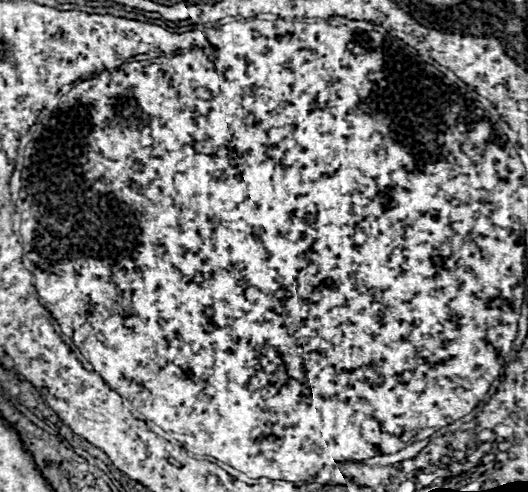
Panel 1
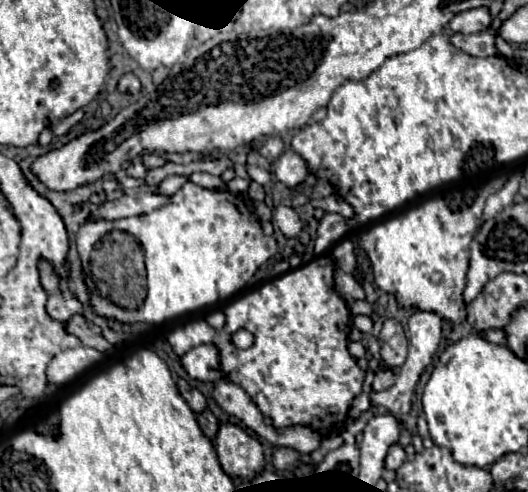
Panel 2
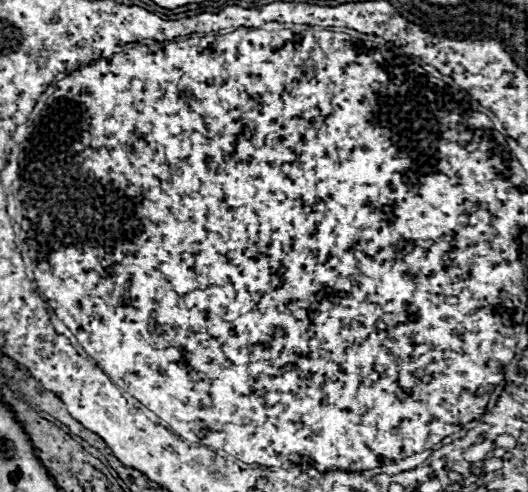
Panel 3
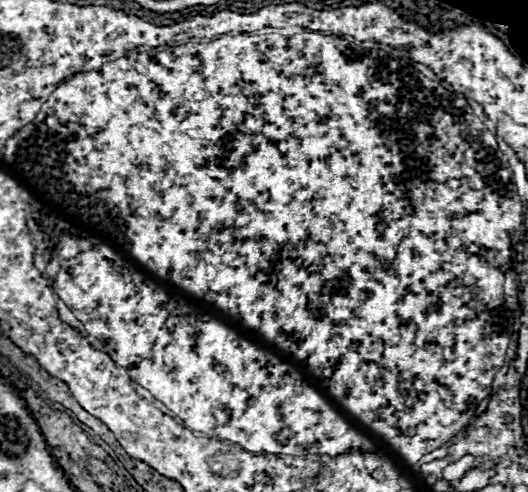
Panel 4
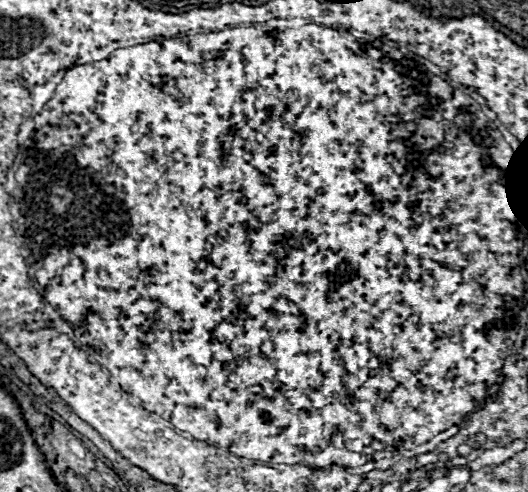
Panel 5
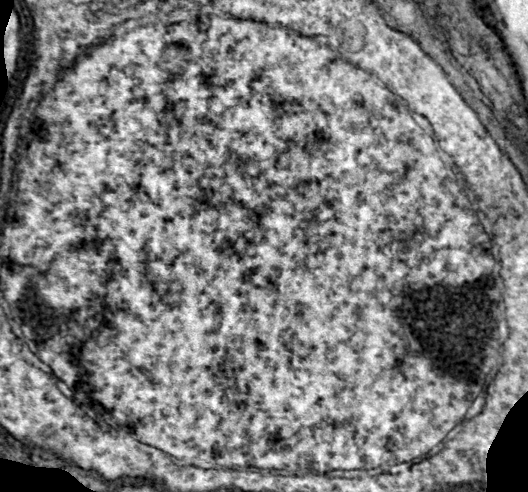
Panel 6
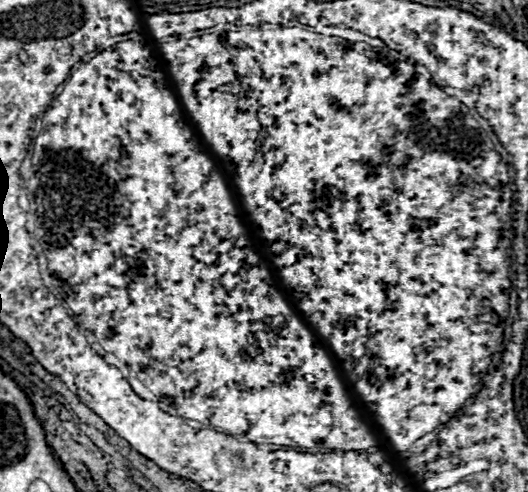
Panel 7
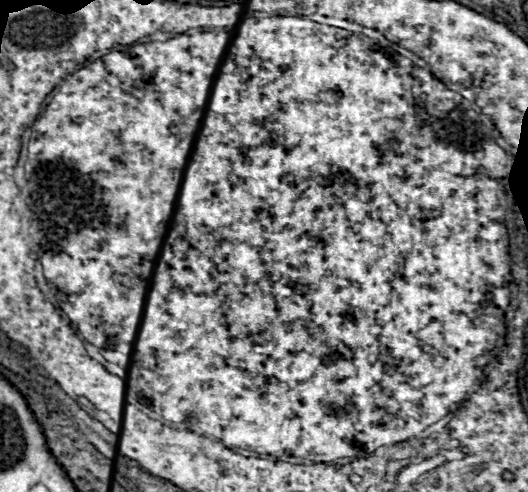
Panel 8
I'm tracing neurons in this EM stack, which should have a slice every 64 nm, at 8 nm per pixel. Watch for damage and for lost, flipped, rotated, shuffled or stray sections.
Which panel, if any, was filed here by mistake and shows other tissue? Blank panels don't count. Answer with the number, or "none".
2

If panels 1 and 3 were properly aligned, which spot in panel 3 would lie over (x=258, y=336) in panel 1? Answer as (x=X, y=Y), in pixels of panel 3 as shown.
(x=254, y=324)

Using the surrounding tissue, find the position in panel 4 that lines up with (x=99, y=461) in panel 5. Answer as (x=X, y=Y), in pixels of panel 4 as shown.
(x=106, y=453)

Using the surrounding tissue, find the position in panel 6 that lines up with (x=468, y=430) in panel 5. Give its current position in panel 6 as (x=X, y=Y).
(x=99, y=26)

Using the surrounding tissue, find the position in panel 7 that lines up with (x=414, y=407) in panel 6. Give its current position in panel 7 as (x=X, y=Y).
(x=101, y=108)

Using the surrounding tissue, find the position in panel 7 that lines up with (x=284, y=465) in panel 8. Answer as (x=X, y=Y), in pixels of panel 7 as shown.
(x=314, y=454)

